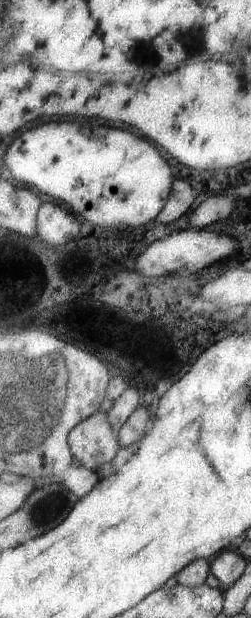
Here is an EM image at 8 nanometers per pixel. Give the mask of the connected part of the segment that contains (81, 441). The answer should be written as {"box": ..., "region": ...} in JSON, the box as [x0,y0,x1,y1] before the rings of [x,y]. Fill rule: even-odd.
{"box":[70,411,120,474],"region":[[[101,411],[88,416],[70,432],[70,445],[81,466],[92,474],[105,462],[111,463],[120,448],[118,435]]]}

